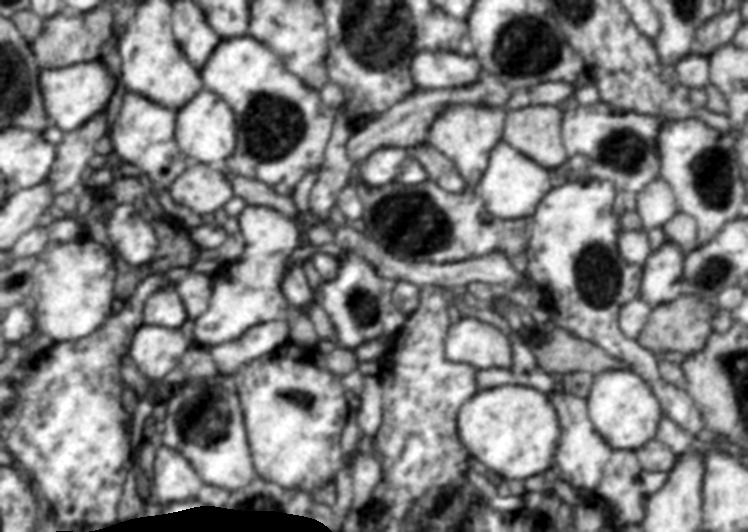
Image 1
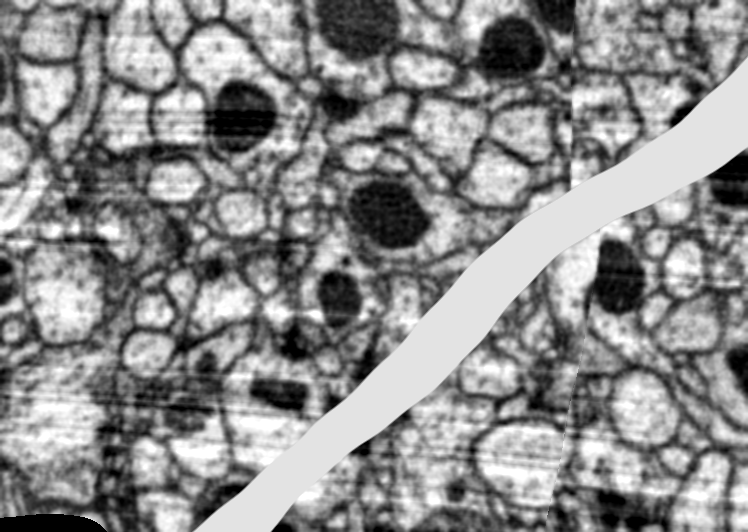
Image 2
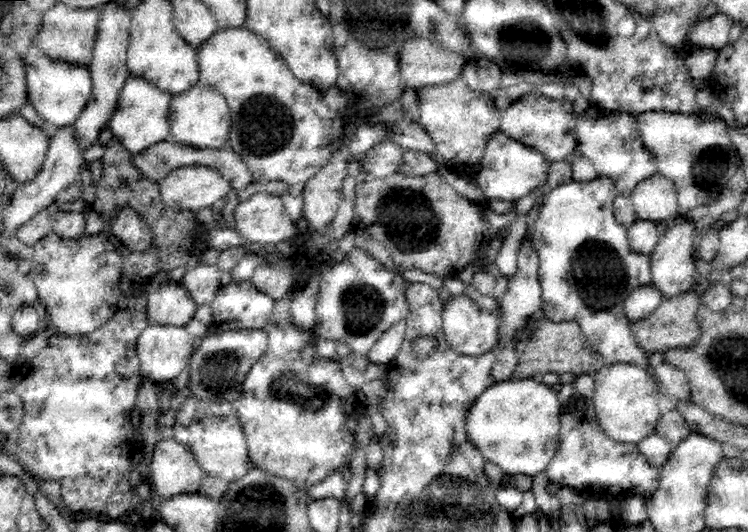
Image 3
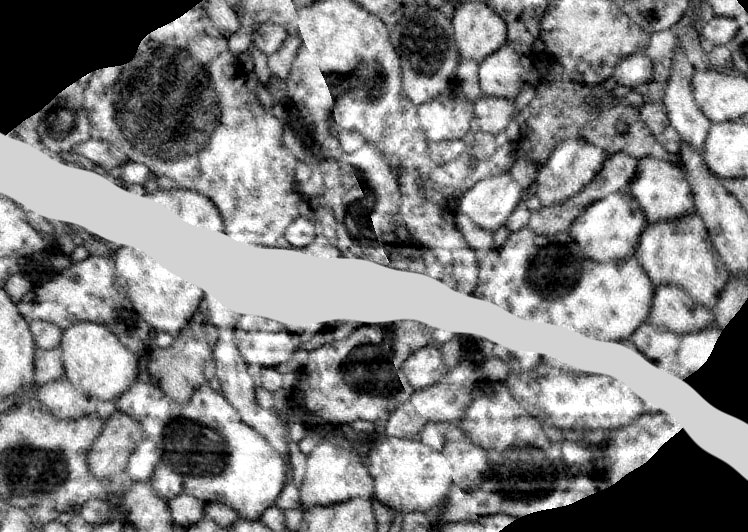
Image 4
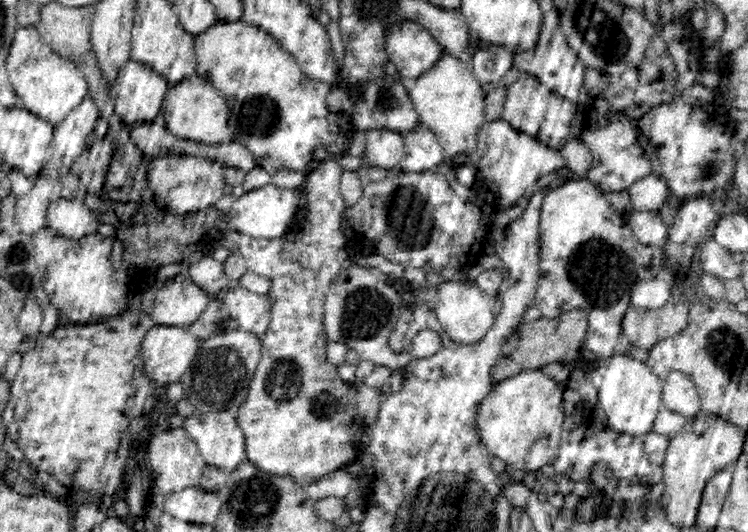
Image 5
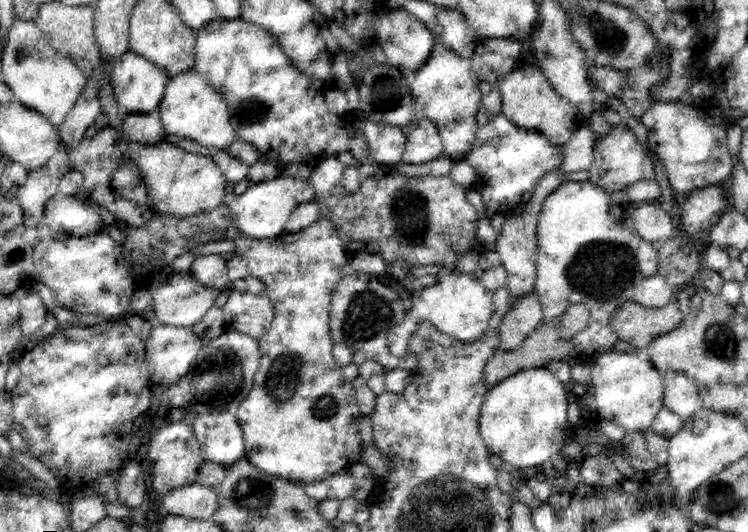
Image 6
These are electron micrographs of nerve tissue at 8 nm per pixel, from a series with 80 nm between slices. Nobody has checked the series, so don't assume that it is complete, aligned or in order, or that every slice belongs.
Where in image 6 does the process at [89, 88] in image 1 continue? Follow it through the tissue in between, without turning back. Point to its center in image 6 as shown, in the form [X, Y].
[41, 78]

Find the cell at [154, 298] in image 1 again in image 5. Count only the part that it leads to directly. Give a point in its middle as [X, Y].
[180, 303]

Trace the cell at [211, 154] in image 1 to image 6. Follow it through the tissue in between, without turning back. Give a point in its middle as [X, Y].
[190, 107]

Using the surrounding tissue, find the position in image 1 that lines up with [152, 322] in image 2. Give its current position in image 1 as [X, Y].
[165, 318]

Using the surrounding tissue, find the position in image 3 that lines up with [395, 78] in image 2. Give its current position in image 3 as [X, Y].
[411, 78]

